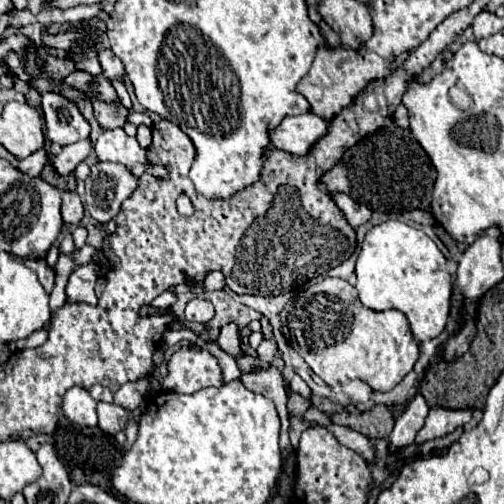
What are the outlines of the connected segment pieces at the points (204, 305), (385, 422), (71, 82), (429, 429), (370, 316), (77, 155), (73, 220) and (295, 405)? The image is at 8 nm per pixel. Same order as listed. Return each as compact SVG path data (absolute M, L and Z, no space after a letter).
M203 298L191 300L191 302L187 304L187 308L185 308L185 318L187 318L189 322L193 320L193 322L205 324L205 322L209 322L213 316L215 316L213 304L207 302L207 300L203 300Z
M373 406L365 412L351 412L351 414L335 414L331 418L335 424L343 424L343 426L349 426L357 432L361 432L363 436L369 436L369 438L389 438L391 430L393 430L393 414L391 414L391 408L389 406Z
M73 70L69 76L63 78L63 84L65 84L65 86L79 88L79 90L83 90L83 92L89 92L89 80L91 80L91 76L89 76L87 72L83 72L83 70Z
M431 408L429 414L425 416L423 428L417 432L415 442L423 444L433 438L441 438L455 428L467 424L471 420L473 412L471 410L447 410L447 408Z
M325 278L323 282L307 288L305 292L297 294L291 300L293 312L287 316L289 330L295 334L299 354L303 360L311 366L311 370L325 380L327 384L347 382L347 380L363 380L377 392L387 392L395 384L399 384L407 372L413 370L413 364L419 358L419 346L409 330L409 322L403 312L399 310L387 310L387 312L375 312L361 304L355 286L341 278Z
M81 140L77 144L63 146L61 152L53 158L55 172L59 176L69 176L75 170L75 166L87 158L89 152L91 152L91 142L89 140Z
M63 192L61 194L61 216L65 224L79 224L83 218L83 204L77 196L77 192Z
M289 392L289 402L287 402L287 410L289 410L289 416L299 416L301 412L305 412L309 408L309 400L305 400L303 396L295 394L295 392Z

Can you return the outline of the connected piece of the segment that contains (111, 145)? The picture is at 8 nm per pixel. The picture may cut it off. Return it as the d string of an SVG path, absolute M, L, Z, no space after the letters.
M123 128L105 130L95 146L95 156L99 162L117 162L129 168L133 176L141 176L143 172L155 176L155 178L167 178L169 170L161 164L151 164L147 160L147 148L141 148L137 138L131 138L125 134Z

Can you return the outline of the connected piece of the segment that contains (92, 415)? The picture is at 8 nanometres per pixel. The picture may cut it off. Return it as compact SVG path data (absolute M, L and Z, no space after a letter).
M69 388L63 398L65 416L79 426L97 426L97 402L89 396L85 388Z

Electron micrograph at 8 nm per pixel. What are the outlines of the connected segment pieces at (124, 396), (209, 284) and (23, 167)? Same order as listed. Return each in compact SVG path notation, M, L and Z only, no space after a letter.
M143 376L135 382L127 382L123 384L113 396L115 396L115 404L125 408L125 410L135 410L141 402L143 402L143 396L147 392L147 386L149 386L149 378Z
M209 272L203 282L205 290L221 290L223 286L225 286L225 276L221 272Z
M41 148L41 150L33 152L31 156L23 158L23 160L19 162L17 168L19 168L21 172L29 174L29 176L39 176L39 172L41 172L43 166L45 166L45 162L47 162L47 154L45 154L45 150Z

